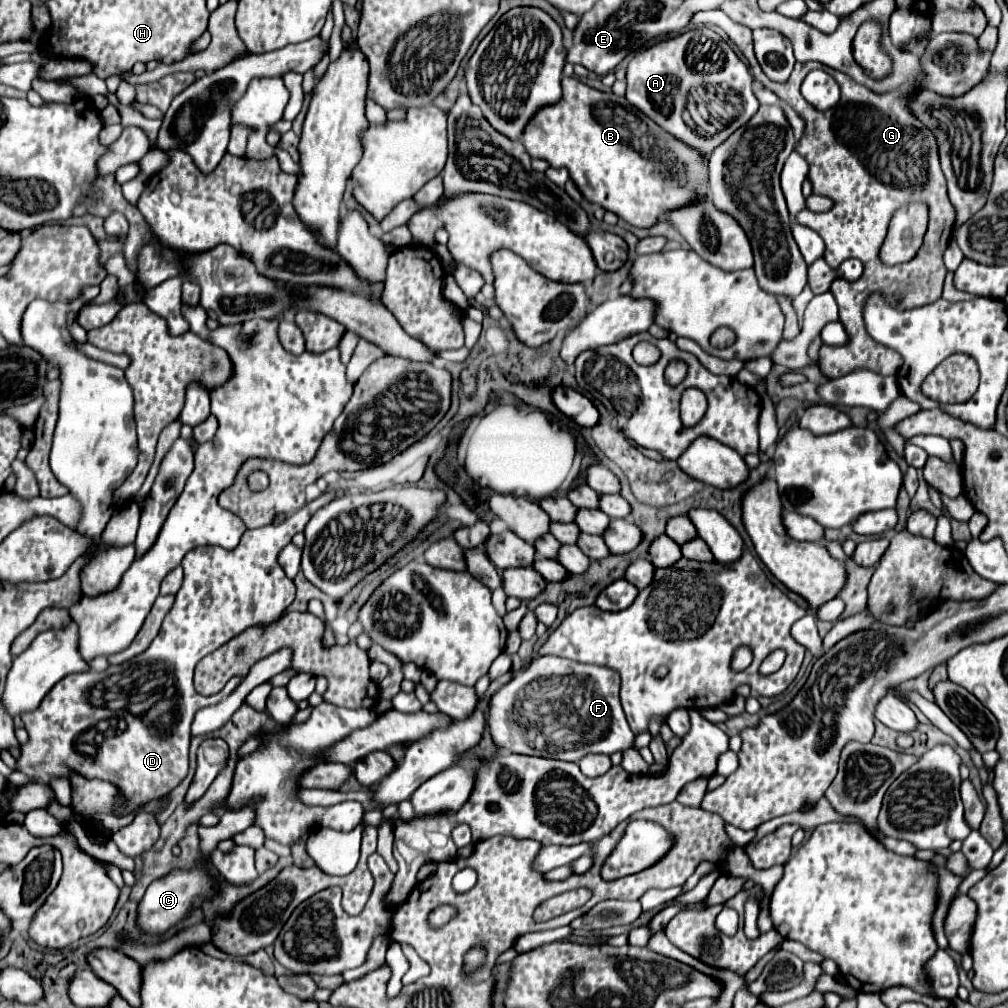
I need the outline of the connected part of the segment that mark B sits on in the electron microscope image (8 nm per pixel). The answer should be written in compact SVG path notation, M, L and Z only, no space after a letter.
M576 77L562 79L562 99L556 105L540 109L526 125L520 141L524 147L528 147L526 151L530 157L546 159L550 167L566 167L574 185L590 203L596 203L602 209L616 213L632 227L648 229L664 219L668 211L686 207L690 203L700 203L706 197L706 155L694 151L692 147L686 147L686 143L668 135L652 119L632 107L624 97L596 91L580 83Z

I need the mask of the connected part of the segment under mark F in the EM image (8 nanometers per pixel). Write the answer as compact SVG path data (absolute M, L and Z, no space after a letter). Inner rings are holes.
M538 657L530 667L520 671L508 685L504 685L490 701L490 735L498 749L504 753L560 759L560 761L578 761L586 753L604 753L612 755L616 751L626 751L634 745L634 731L626 721L626 715L618 697L620 675L608 667L584 665L560 657ZM532 685L544 685L536 691L532 699Z

